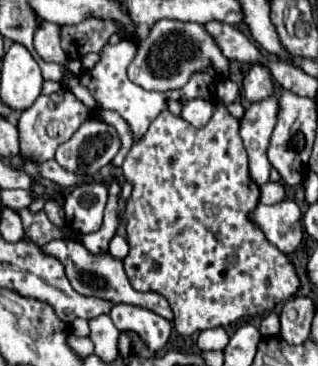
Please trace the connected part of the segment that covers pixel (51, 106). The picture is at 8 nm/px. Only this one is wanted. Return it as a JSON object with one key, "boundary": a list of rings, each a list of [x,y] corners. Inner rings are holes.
{"boundary":[[[61,88],[59,92],[55,92],[51,96],[39,96],[33,102],[33,106],[29,106],[27,110],[23,110],[21,116],[19,116],[19,124],[17,124],[17,128],[19,128],[19,146],[21,146],[19,154],[23,158],[31,158],[31,160],[37,160],[37,162],[51,160],[53,154],[55,154],[55,150],[57,150],[57,146],[67,136],[71,136],[87,118],[89,118],[87,108],[67,88]],[[53,120],[59,120],[59,122],[65,124],[65,132],[61,136],[55,136],[55,138],[51,138],[47,134],[47,124],[53,122]]]}

